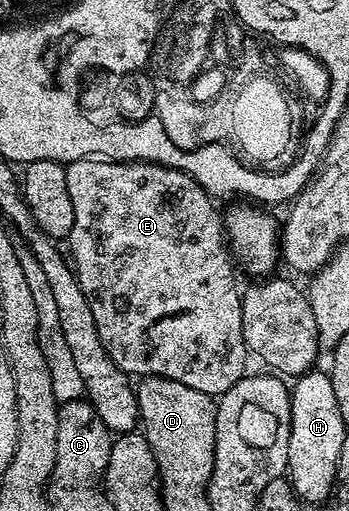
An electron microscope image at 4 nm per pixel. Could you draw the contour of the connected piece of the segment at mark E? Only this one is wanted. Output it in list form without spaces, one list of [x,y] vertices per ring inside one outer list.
[[[84,159],[81,161],[70,162],[66,166],[67,182],[69,183],[69,199],[73,199],[73,231],[69,238],[71,244],[71,257],[69,253],[69,261],[75,271],[75,278],[81,283],[81,291],[85,291],[85,299],[89,303],[89,311],[93,311],[93,323],[97,327],[97,335],[101,339],[101,343],[105,347],[105,351],[113,359],[113,363],[117,363],[117,367],[122,373],[134,375],[136,378],[144,377],[164,377],[165,379],[173,379],[177,383],[185,383],[185,387],[193,387],[193,391],[201,391],[212,395],[223,394],[233,387],[238,380],[244,377],[247,368],[247,357],[249,358],[249,350],[243,342],[243,324],[241,323],[241,315],[243,314],[243,299],[241,296],[240,286],[235,286],[235,269],[232,254],[229,252],[229,241],[225,236],[225,219],[221,213],[215,210],[216,202],[213,200],[212,194],[205,191],[202,184],[198,185],[193,178],[187,173],[182,173],[179,169],[170,169],[170,164],[156,163],[153,161],[108,161],[106,159]]]

